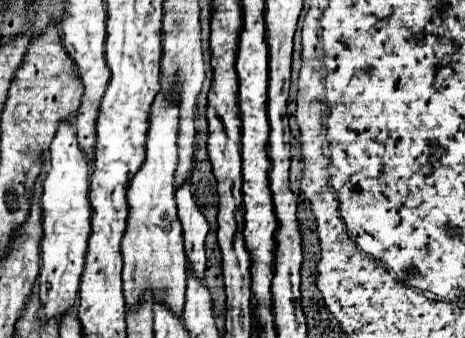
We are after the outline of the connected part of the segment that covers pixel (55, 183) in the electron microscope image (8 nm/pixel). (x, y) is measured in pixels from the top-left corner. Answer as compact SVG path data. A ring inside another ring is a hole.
M65 120L57 126L57 134L49 146L51 164L43 180L43 240L41 240L41 274L39 274L39 318L61 318L77 302L79 278L83 274L87 240L91 234L91 206L89 206L89 172L91 162L79 148L75 126Z

